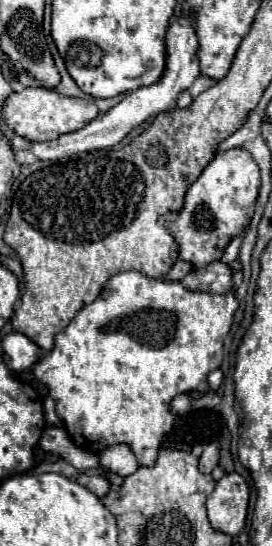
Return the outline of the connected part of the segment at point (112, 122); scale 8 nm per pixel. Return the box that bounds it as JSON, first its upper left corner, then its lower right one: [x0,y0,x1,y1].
[30,17,200,161]

